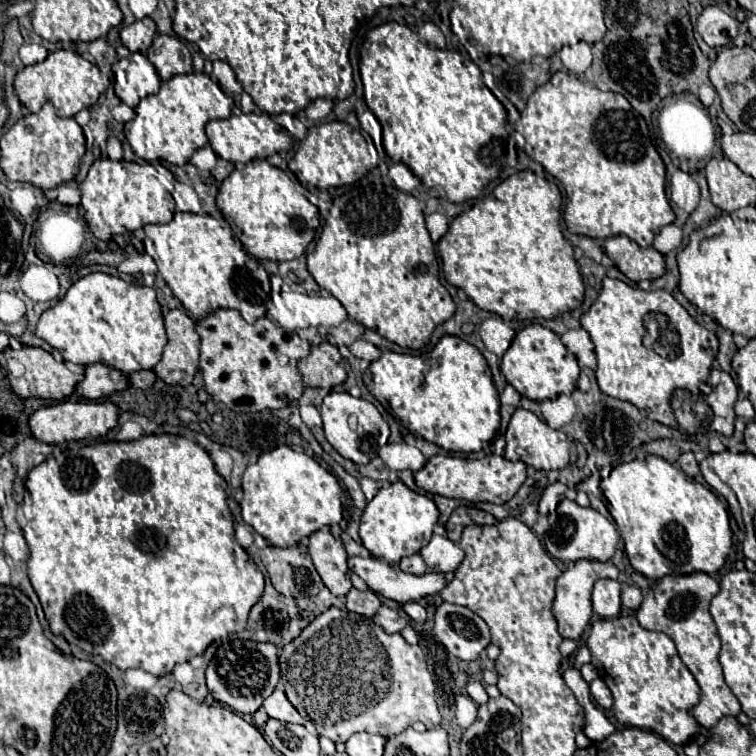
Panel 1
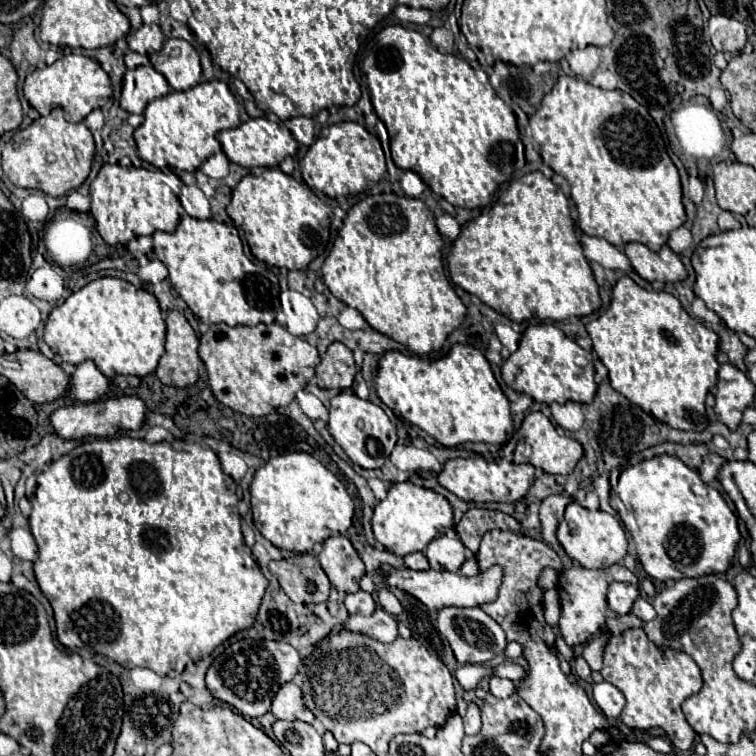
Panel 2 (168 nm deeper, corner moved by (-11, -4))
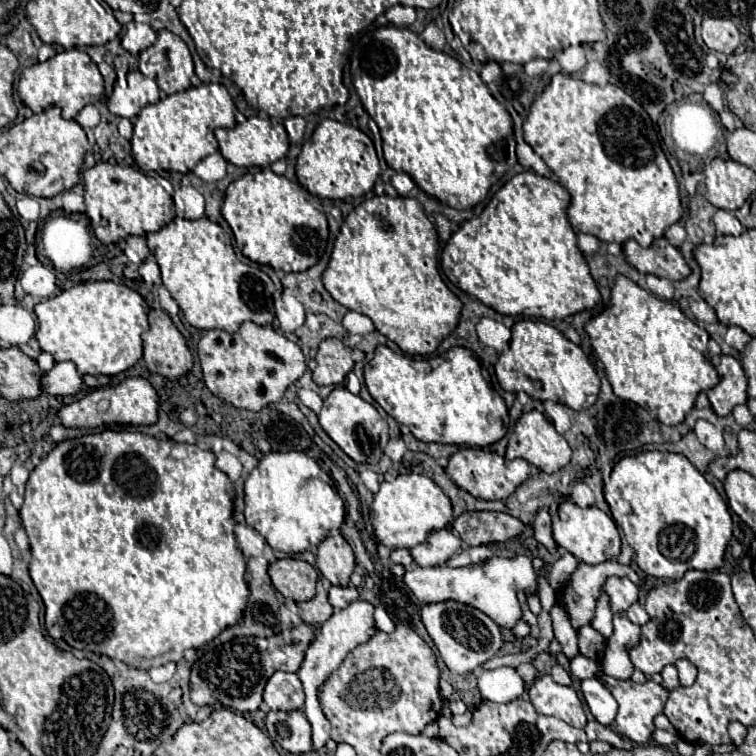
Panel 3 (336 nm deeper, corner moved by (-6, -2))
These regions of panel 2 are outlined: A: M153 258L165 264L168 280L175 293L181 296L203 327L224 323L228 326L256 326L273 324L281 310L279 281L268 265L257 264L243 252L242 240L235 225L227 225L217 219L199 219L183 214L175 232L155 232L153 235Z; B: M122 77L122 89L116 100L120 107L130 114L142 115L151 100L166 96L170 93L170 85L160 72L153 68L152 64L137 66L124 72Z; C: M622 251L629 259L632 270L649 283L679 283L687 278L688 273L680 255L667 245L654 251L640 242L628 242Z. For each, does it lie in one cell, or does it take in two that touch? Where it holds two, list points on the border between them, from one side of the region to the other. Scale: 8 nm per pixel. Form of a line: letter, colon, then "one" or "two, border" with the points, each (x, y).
A: one
B: one
C: one

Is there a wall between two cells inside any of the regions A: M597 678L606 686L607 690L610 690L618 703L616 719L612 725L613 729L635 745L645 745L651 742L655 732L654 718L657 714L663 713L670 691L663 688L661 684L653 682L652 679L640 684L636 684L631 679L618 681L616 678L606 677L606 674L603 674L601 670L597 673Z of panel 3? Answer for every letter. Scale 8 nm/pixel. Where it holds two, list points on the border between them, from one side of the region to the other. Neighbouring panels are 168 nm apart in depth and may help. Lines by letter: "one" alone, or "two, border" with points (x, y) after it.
A: one

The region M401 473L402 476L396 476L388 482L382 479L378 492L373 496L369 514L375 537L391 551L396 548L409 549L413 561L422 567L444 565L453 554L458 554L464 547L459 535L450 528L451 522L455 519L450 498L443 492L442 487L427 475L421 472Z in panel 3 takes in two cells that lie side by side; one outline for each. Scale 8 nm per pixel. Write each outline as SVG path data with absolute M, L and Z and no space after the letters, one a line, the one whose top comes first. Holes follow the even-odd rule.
M404 472L394 480L381 480L369 510L370 520L378 542L389 550L414 548L425 542L431 532L450 528L455 519L450 498L437 482L421 472Z
M451 528L431 532L428 539L414 548L409 548L411 558L422 567L444 565L445 562L462 551L464 543Z

